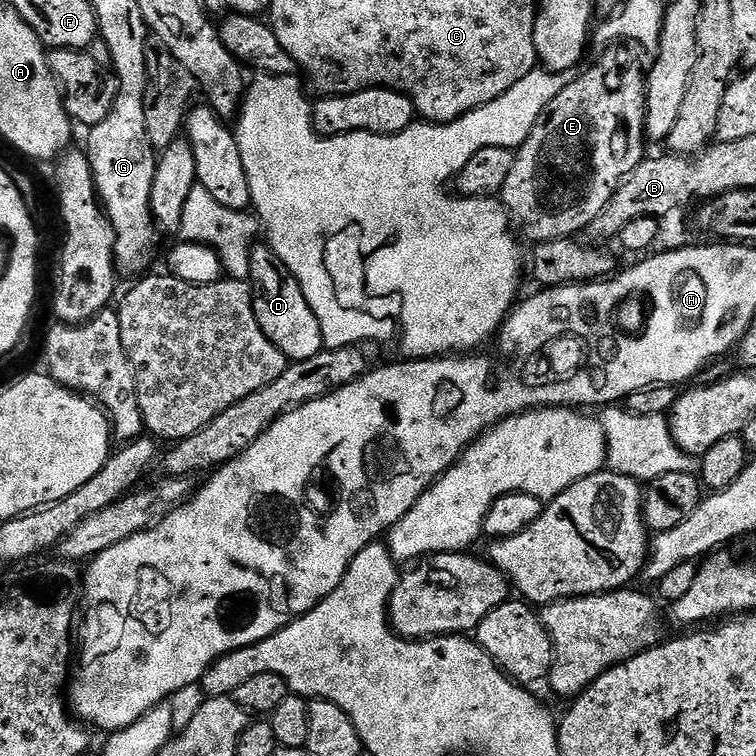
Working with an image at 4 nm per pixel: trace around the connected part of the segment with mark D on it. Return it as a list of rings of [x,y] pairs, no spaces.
[[[264,242],[255,243],[249,258],[249,283],[252,285],[252,309],[262,332],[285,357],[296,363],[323,351],[324,339],[317,315],[310,309],[298,280],[277,254]]]

